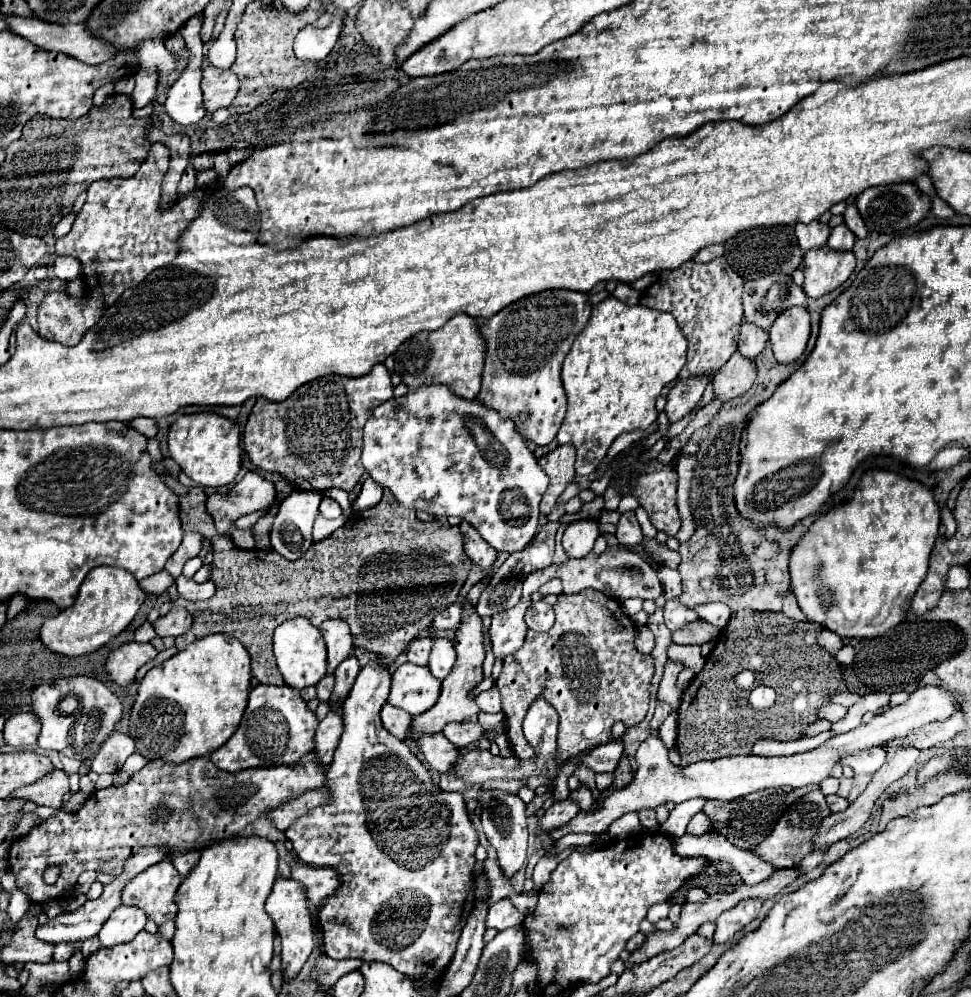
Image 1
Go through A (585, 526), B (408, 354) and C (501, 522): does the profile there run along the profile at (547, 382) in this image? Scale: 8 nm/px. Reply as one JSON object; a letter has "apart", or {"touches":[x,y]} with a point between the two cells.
{"A":"apart","B":{"touches":[485,355]},"C":{"touches":[502,416]}}

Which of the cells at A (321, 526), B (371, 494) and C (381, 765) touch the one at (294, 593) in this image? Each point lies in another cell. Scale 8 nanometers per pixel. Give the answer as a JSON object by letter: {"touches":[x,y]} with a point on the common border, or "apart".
{"A":{"touches":[331,533]},"B":{"touches":[374,506]},"C":{"touches":[383,663]}}

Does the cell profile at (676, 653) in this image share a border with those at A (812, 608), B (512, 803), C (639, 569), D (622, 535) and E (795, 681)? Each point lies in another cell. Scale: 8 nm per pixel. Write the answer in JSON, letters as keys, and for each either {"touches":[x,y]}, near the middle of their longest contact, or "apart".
{"A":"apart","B":"apart","C":"apart","D":"apart","E":{"touches":[702,668]}}

